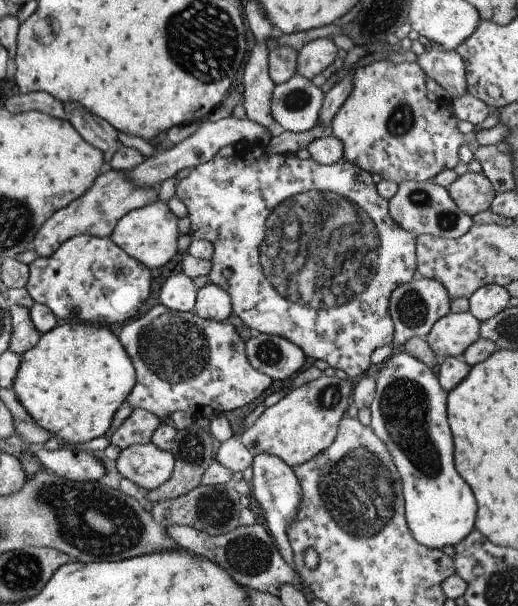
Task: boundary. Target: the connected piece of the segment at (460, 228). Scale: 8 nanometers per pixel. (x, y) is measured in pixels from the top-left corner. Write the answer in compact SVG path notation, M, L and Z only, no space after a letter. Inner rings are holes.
M433 180L402 181L388 204L388 213L392 220L416 236L432 235L457 239L464 236L473 225L473 217L455 203L447 188L437 185Z

